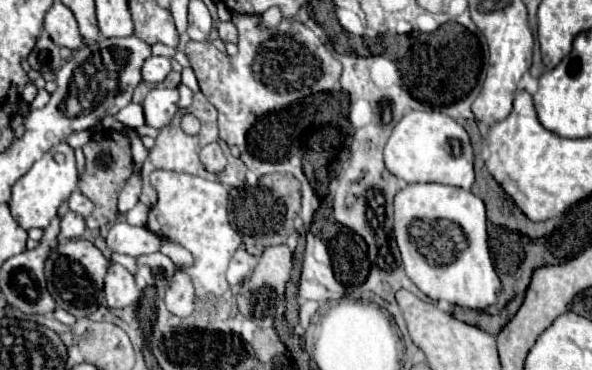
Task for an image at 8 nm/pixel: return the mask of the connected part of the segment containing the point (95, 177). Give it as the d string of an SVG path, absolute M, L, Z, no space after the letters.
M100 131L90 139L90 143L84 145L84 155L86 155L86 173L82 175L78 187L96 205L94 213L86 219L86 225L90 229L100 229L106 223L114 223L118 217L116 199L118 199L118 193L122 191L122 187L126 185L128 177L132 175L132 167L134 167L130 139L124 133Z

